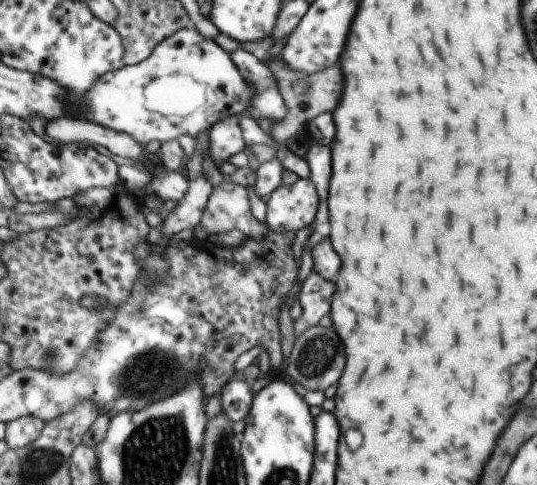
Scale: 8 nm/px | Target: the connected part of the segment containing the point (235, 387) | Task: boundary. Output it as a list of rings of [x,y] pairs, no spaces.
[[[239,375],[221,389],[223,412],[233,422],[243,421],[251,411],[255,396],[253,389],[251,389],[251,383],[242,375]]]

